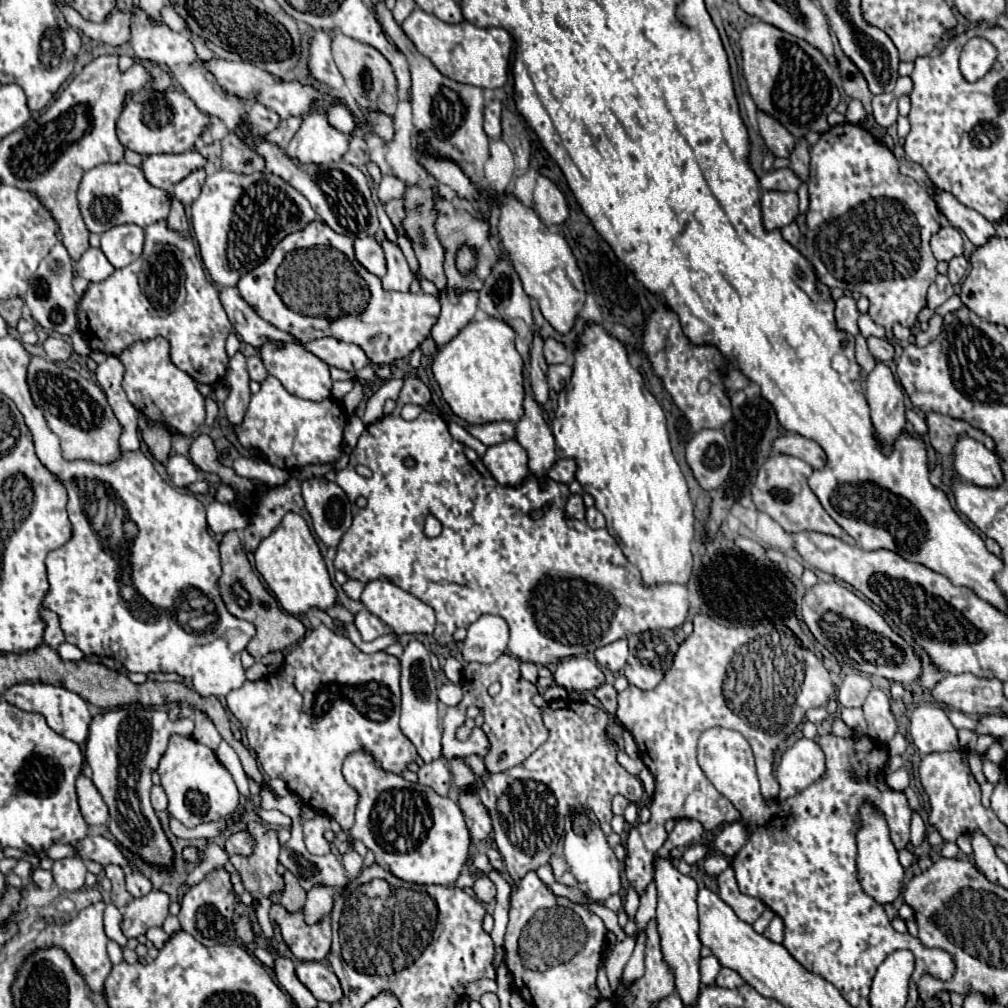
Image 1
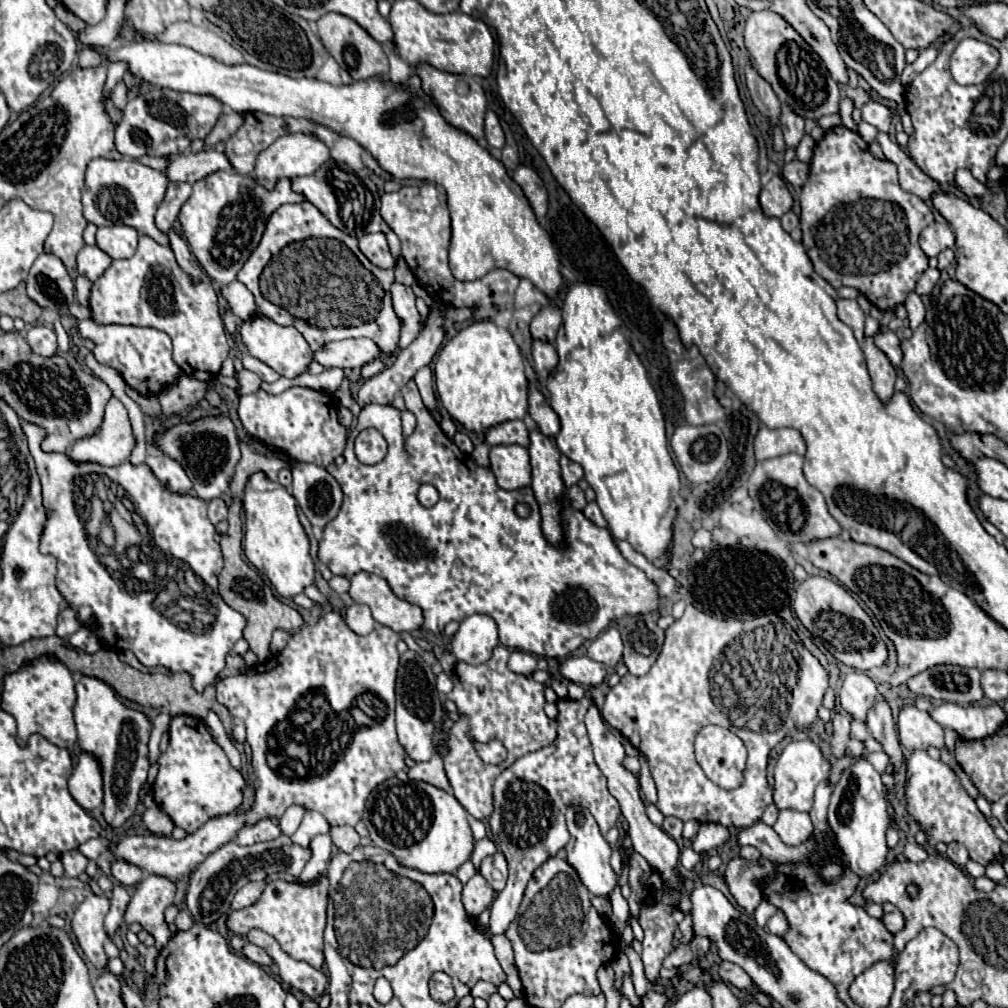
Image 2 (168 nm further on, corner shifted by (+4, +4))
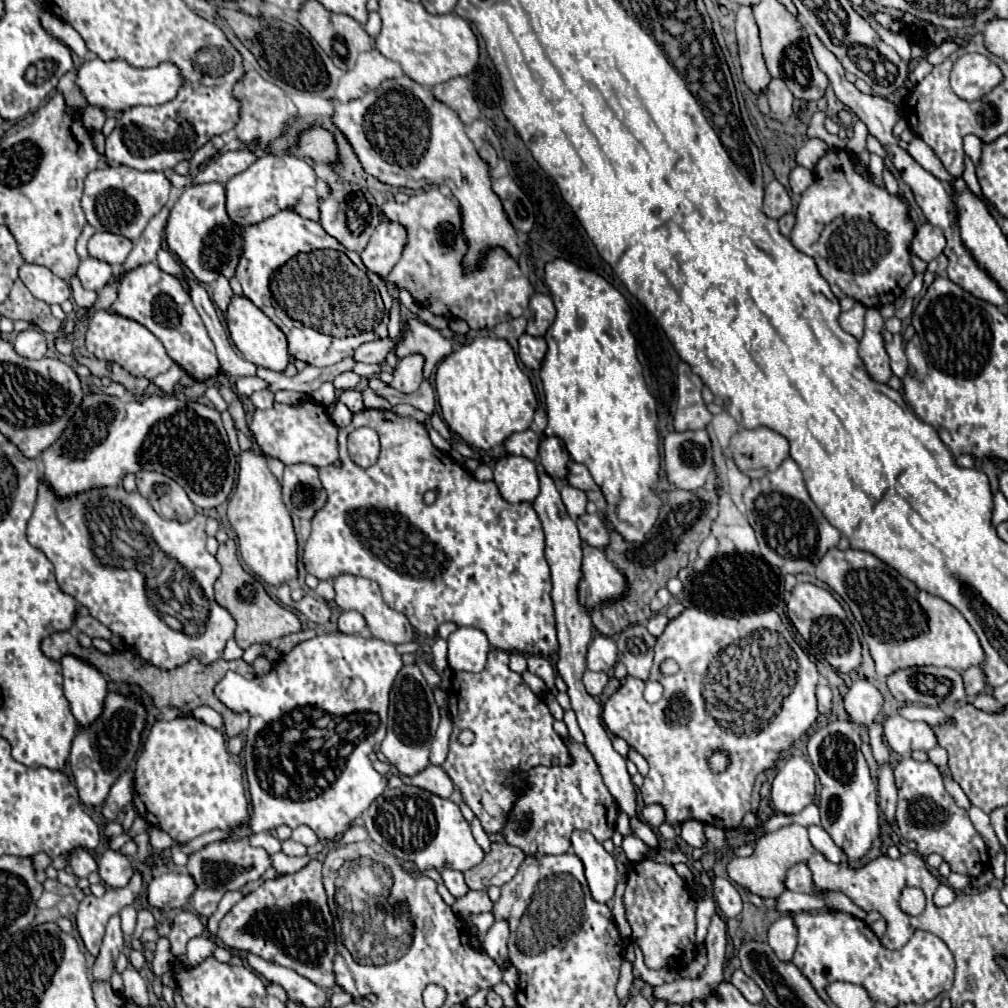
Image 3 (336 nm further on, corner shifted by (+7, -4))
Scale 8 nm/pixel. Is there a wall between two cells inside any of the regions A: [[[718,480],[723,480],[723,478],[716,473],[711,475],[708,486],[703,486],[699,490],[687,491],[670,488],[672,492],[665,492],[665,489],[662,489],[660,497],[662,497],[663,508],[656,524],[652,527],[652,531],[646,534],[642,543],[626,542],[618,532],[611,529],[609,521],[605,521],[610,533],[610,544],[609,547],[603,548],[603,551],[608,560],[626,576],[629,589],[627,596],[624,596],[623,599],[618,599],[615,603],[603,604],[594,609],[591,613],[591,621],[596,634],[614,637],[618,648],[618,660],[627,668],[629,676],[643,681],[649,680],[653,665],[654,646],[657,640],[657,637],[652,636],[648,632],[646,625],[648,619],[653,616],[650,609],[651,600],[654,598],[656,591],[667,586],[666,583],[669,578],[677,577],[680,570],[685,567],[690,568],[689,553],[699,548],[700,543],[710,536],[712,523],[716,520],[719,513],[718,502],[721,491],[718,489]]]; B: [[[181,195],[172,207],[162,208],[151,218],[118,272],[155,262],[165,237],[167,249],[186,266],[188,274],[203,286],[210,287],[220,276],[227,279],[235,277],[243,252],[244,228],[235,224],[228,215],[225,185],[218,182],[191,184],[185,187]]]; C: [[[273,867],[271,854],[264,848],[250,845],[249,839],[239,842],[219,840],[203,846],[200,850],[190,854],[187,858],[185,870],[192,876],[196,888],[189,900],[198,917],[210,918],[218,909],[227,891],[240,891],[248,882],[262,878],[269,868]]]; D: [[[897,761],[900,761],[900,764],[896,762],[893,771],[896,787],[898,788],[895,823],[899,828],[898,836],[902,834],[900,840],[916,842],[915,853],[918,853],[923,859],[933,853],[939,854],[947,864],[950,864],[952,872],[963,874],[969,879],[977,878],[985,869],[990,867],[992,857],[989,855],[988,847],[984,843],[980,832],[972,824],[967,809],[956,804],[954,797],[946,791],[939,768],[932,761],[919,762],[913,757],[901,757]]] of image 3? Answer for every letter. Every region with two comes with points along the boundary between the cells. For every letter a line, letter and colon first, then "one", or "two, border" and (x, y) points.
A: two, border (645, 624), (635, 622), (613, 636)
B: two, border (169, 207), (166, 222), (164, 236)
C: one
D: one

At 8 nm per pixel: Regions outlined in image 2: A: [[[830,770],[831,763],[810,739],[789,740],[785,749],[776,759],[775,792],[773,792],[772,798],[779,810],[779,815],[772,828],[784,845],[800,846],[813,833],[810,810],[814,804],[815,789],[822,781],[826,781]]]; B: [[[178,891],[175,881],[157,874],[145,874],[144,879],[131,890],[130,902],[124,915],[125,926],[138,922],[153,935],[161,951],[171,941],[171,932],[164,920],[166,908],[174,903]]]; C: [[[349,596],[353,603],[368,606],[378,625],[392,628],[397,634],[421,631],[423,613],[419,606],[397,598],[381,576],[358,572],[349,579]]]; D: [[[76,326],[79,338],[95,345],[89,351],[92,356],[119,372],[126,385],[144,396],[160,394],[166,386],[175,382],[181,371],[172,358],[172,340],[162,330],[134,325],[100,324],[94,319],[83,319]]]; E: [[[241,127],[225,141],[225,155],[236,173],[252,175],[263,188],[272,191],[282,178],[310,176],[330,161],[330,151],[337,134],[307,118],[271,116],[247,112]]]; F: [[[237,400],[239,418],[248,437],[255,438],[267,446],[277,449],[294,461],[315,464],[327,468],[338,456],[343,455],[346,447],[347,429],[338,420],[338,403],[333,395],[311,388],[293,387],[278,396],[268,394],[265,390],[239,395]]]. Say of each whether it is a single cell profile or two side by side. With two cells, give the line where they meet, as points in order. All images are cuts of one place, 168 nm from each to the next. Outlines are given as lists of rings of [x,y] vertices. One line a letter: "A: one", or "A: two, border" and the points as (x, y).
A: two, border (779, 811), (791, 808), (809, 813)
B: one
C: one
D: one
E: two, border (329, 148), (320, 139), (312, 135), (301, 132), (286, 133), (257, 155), (252, 174)
F: one

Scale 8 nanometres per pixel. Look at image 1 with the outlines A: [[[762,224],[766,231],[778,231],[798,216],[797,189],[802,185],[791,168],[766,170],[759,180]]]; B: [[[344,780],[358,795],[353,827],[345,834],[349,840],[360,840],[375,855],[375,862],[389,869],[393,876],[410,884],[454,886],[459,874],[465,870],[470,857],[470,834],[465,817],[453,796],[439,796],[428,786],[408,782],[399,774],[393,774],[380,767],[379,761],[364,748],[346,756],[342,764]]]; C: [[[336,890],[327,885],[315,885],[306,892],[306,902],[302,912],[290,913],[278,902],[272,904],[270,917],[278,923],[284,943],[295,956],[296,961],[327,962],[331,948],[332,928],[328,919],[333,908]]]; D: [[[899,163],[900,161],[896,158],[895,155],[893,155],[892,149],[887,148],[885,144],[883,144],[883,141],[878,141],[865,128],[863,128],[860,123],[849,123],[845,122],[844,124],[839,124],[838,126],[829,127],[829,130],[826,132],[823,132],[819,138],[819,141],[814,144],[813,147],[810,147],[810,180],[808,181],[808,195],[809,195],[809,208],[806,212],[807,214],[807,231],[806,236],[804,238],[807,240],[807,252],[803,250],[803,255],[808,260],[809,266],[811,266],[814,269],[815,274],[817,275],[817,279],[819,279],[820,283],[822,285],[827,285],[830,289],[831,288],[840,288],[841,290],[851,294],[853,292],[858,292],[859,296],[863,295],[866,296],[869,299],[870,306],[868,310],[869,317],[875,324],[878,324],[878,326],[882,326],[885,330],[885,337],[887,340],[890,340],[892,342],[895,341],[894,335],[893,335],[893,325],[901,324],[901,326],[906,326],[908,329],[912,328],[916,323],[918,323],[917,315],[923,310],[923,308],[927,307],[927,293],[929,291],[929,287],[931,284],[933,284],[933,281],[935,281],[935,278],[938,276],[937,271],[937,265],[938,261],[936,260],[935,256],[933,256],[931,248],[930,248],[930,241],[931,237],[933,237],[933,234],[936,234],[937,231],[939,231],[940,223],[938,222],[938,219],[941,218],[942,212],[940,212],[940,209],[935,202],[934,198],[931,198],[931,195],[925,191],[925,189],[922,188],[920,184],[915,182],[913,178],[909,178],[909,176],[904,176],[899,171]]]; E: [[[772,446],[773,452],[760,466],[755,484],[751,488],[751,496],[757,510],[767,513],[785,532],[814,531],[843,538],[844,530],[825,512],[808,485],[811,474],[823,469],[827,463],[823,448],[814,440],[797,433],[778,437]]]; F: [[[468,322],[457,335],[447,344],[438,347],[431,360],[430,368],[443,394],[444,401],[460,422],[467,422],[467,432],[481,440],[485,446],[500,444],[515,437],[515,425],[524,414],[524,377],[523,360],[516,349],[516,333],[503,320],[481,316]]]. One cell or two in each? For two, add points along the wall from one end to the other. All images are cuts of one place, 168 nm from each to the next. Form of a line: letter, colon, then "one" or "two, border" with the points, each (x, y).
A: two, border (761, 191), (778, 189), (794, 191), (796, 193)
B: one
C: two, border (302, 912), (303, 919), (308, 924), (315, 924), (323, 919), (327, 919)
D: one
E: two, border (773, 452), (787, 453), (803, 459), (814, 470)
F: two, border (513, 423), (507, 420), (497, 420), (468, 425)

